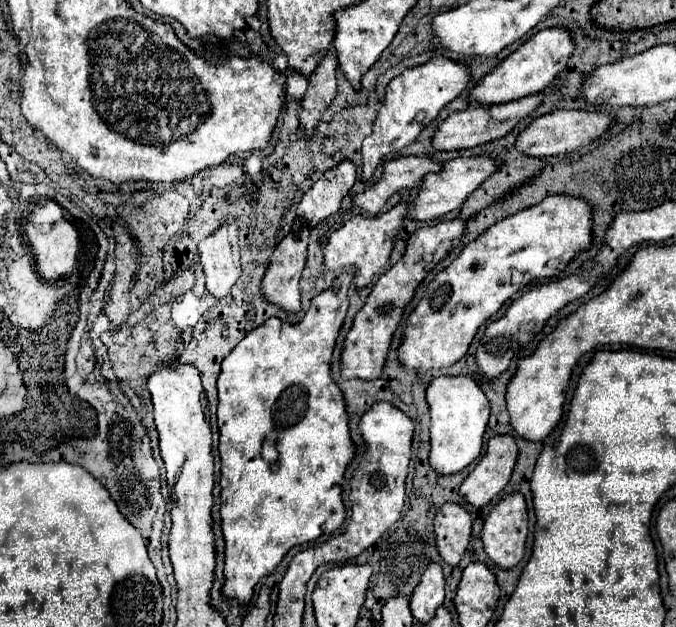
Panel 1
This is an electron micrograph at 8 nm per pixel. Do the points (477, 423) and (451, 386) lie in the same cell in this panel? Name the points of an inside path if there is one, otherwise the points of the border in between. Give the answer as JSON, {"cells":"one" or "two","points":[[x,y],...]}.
{"cells":"one","points":[[465,406]]}

